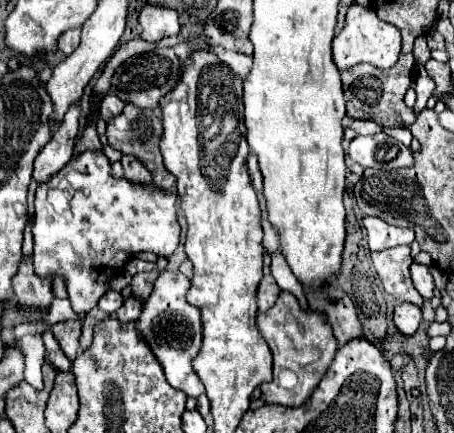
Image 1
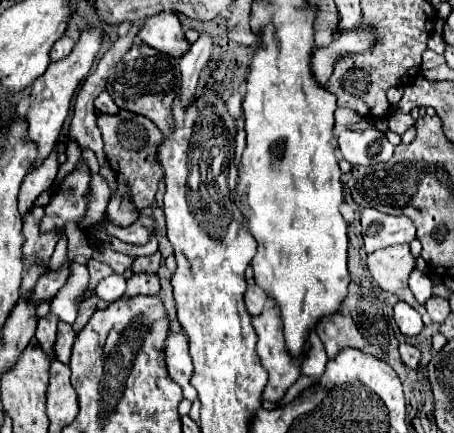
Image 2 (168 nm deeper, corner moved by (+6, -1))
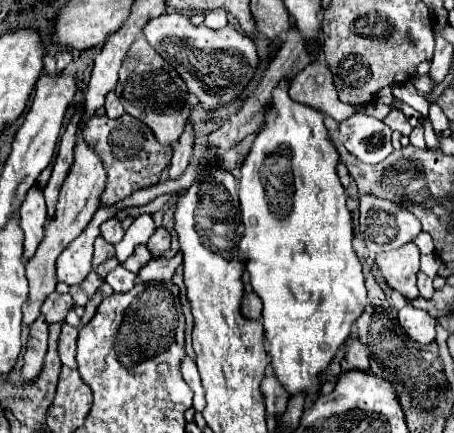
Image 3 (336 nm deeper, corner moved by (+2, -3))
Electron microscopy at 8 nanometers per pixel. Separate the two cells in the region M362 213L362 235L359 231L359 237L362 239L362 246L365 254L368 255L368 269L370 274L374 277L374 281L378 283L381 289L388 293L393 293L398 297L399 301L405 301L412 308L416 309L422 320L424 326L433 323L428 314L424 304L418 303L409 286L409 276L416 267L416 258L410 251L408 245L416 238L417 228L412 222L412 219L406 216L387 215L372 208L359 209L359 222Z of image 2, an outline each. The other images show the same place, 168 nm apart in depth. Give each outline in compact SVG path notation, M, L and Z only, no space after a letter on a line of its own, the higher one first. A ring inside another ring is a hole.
M372 208L359 209L359 222L362 213L362 235L359 231L359 237L362 239L362 246L365 254L376 252L378 249L385 249L391 245L410 243L416 238L417 228L412 219L406 216L387 215Z
M408 243L391 245L368 255L368 269L381 289L393 293L399 301L405 301L416 309L424 326L433 323L424 304L418 303L409 286L409 276L416 267L416 258Z

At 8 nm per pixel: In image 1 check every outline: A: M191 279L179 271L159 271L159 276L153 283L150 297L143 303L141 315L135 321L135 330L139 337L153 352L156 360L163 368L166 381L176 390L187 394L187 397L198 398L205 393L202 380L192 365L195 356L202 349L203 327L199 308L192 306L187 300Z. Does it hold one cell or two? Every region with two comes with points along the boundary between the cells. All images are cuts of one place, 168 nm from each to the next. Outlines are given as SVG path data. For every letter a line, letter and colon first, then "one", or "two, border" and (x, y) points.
A: one

